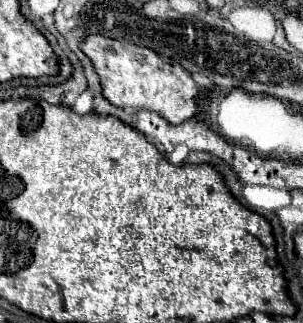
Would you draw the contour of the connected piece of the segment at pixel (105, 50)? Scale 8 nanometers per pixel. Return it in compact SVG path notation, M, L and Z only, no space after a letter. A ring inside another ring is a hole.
M89 35L79 47L93 61L97 75L101 77L103 95L113 105L155 111L171 125L183 123L197 113L197 99L203 89L193 81L191 73L171 57L161 57L149 47L135 45L131 41L117 41L105 35Z

